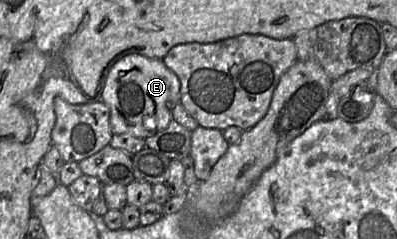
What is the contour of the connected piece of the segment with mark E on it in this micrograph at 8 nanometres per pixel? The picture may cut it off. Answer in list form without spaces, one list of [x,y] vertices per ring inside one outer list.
[[[127,54],[115,61],[106,73],[101,101],[110,109],[113,134],[128,134],[144,140],[163,131],[172,121],[171,109],[180,101],[180,81],[162,59]]]

